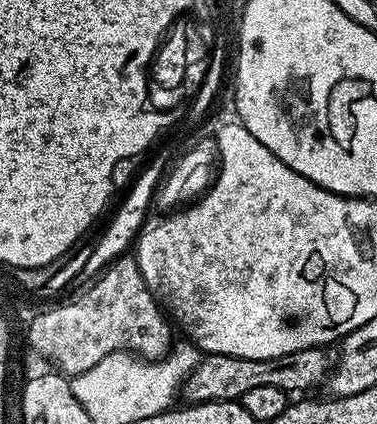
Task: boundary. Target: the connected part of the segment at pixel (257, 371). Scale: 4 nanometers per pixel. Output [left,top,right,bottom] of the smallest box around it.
[181,347,329,404]

